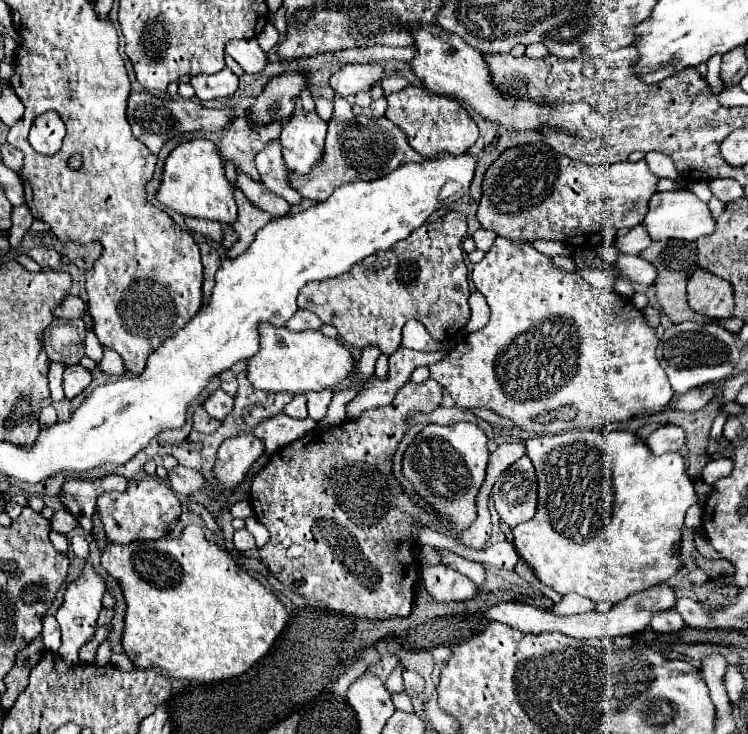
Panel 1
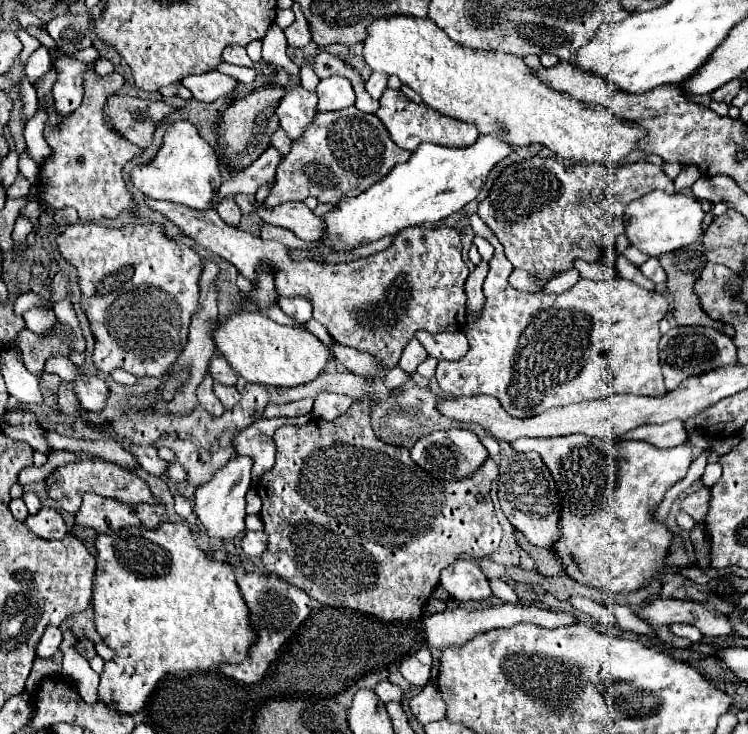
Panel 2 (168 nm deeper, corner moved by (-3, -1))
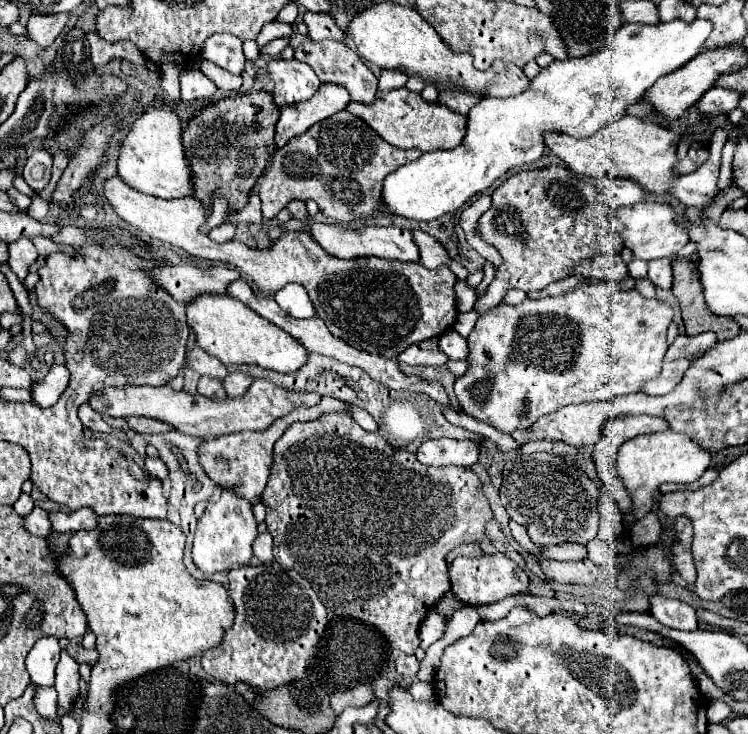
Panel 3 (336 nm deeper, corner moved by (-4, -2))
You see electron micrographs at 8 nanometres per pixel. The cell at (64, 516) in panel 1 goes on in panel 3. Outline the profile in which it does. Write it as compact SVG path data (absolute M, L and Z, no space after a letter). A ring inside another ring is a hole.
M33 508L29 516L23 518L23 526L27 528L27 532L35 534L35 536L41 536L45 538L49 532L51 532L51 522L49 522L49 516L45 510L41 508Z

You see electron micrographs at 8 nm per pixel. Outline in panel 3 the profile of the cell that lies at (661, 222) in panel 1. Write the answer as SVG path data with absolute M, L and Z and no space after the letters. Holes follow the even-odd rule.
M645 200L645 202L623 206L611 212L609 224L611 224L611 230L621 236L623 246L635 254L635 258L649 262L655 258L669 258L671 254L679 252L689 242L687 228L675 224L673 216L675 216L675 210L669 204Z

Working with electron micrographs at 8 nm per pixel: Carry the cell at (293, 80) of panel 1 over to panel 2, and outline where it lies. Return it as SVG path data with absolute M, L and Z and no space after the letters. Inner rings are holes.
M264 87L248 93L242 99L236 99L224 113L222 121L218 123L220 131L224 133L224 145L226 145L226 157L230 159L234 169L242 169L250 165L258 155L262 155L268 149L270 135L278 129L278 119L276 119L276 107L286 95L284 87Z

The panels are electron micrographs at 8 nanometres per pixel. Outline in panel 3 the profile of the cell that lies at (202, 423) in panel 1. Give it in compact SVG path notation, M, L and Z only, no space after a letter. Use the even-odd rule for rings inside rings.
M201 376L197 392L203 394L203 396L207 396L207 398L215 398L215 400L219 400L219 398L225 396L225 388L223 388L221 380L215 380L211 376Z

